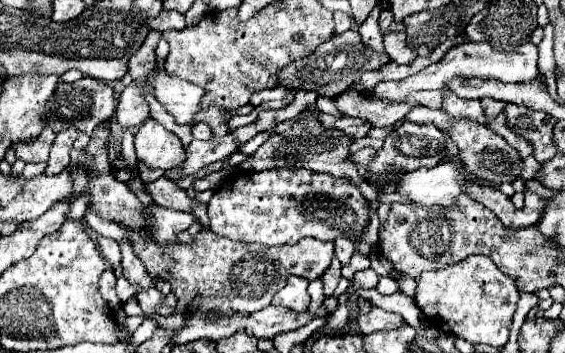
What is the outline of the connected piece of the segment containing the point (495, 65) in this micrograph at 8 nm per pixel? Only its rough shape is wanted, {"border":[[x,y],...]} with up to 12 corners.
{"border":[[487,43],[451,47],[437,63],[401,81],[381,81],[369,99],[401,103],[451,79],[531,81],[537,47],[515,53]]}

